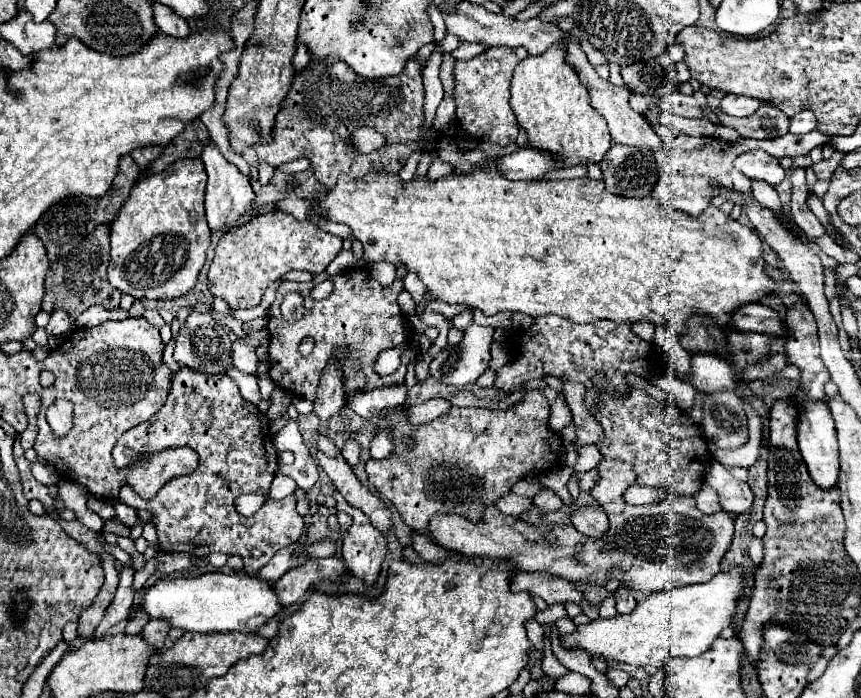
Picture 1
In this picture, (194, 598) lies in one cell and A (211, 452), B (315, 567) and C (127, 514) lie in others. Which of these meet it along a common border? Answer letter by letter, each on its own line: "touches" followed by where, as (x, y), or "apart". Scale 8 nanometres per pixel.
A: touches (247, 574)
B: touches (275, 596)
C: apart

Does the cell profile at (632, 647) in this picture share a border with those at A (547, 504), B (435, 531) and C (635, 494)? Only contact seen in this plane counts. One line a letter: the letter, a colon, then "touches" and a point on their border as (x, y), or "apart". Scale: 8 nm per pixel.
A: apart
B: touches (687, 584)
C: apart

